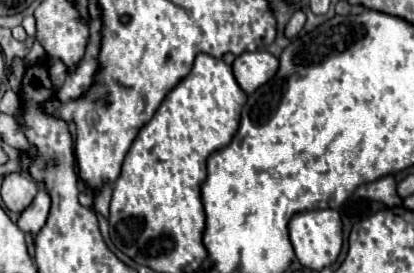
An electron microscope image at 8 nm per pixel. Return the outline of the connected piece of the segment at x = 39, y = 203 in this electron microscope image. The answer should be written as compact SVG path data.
M39 190L39 194L33 200L33 204L25 212L21 212L21 218L19 218L17 226L23 232L31 232L35 236L43 228L43 224L47 222L49 208L51 208L51 196L49 196L49 192L47 190Z

